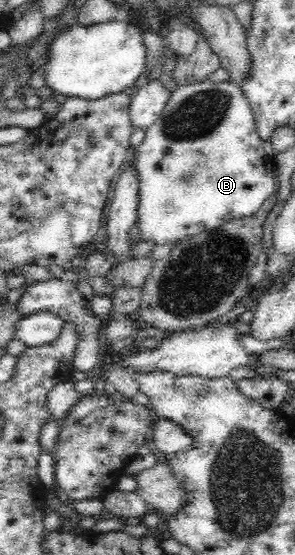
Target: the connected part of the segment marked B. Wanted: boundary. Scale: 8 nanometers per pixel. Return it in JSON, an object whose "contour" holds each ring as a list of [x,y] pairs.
{"contour":[[[207,79],[172,91],[159,120],[145,130],[145,139],[134,157],[139,174],[136,223],[141,240],[150,241],[155,246],[169,241],[180,242],[205,230],[217,230],[229,220],[253,215],[277,193],[278,186],[276,165],[265,153],[263,143],[241,85]]]}

